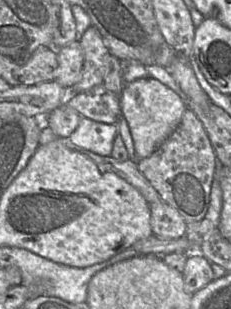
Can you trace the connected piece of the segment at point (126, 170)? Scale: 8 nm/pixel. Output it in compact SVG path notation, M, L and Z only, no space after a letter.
M81 149L80 152L92 159L98 166L102 166L105 171L110 171L116 174L136 188L148 204L162 201L158 192L138 170L135 161L129 159L127 161L120 162L111 156L100 156L84 149Z

